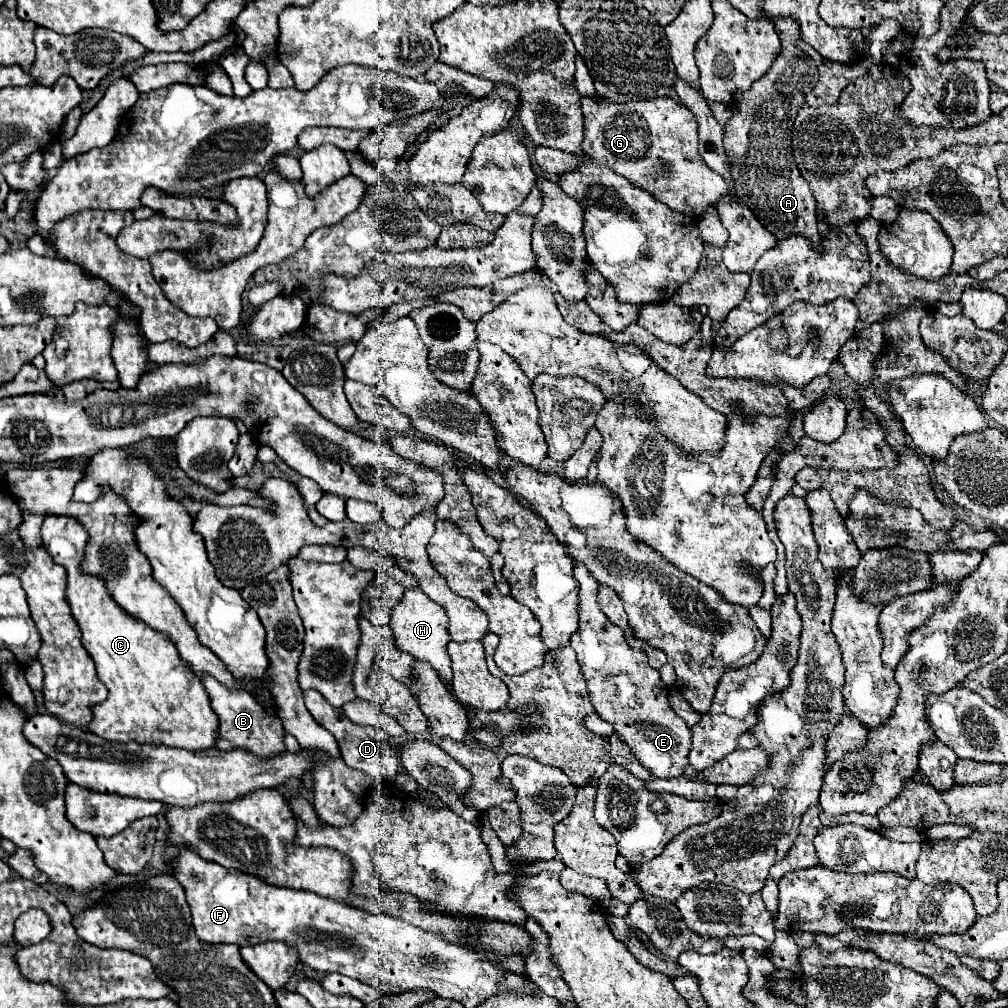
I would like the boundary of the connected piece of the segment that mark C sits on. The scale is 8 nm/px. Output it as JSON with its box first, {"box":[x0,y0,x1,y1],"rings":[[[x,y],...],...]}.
{"box":[44,518,218,750],"rings":[[[44,518],[44,548],[68,572],[68,604],[82,630],[84,648],[96,662],[98,678],[108,688],[108,698],[94,706],[94,720],[88,730],[108,742],[166,744],[184,750],[216,748],[218,720],[210,708],[204,684],[188,670],[168,636],[150,630],[140,620],[132,620],[116,606],[100,578],[80,574],[86,540],[86,530],[74,518]]]}

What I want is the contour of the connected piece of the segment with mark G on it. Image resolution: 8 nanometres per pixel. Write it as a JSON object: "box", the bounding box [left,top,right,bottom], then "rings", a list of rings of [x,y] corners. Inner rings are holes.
{"box":[580,96,728,216],"rings":[[[594,96],[582,98],[580,104],[584,114],[584,156],[648,190],[672,210],[684,216],[700,216],[728,192],[728,184],[704,164],[698,152],[698,126],[692,112],[676,100],[660,96],[646,102],[614,104]],[[664,164],[670,166],[670,174],[664,172]]]}

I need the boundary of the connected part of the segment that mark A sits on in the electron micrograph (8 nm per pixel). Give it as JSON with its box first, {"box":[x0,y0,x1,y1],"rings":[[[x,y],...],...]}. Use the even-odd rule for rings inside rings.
{"box":[724,18,822,248],"rings":[[[778,18],[776,32],[782,40],[782,52],[770,72],[744,92],[732,118],[724,124],[724,144],[732,156],[736,196],[752,208],[756,218],[778,240],[804,236],[814,248],[814,242],[822,240],[816,228],[816,202],[792,158],[792,124],[796,112],[804,106],[806,92],[818,82],[818,70],[816,64],[796,48],[800,28],[794,20]]]}

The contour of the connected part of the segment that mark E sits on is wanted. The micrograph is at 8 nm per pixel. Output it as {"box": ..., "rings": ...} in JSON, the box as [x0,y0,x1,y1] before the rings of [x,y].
{"box":[570,560,690,778],"rings":[[[574,560],[574,578],[580,584],[580,620],[570,646],[576,652],[596,714],[614,726],[614,732],[630,746],[630,752],[650,774],[658,778],[684,776],[690,766],[686,758],[690,752],[690,728],[670,708],[668,688],[660,680],[658,670],[650,668],[646,652],[632,648],[622,628],[604,616],[598,606],[600,584],[596,584],[596,578],[578,560]]]}

